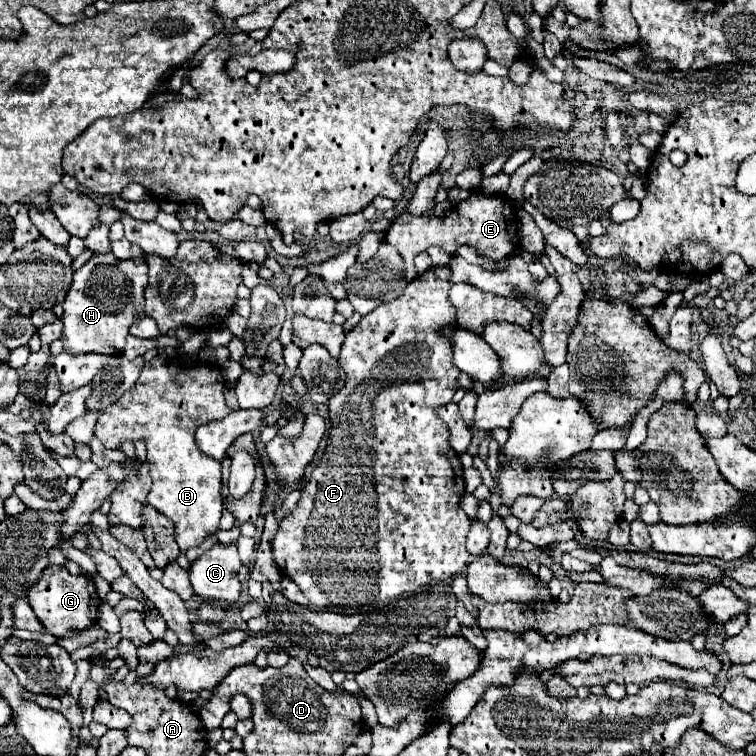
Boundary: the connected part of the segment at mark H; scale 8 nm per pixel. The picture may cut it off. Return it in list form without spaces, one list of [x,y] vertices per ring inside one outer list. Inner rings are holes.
[[[94,254],[88,262],[74,272],[72,286],[62,302],[62,342],[68,354],[108,354],[116,356],[126,346],[128,328],[144,316],[144,290],[148,286],[146,258],[116,260],[112,254]]]

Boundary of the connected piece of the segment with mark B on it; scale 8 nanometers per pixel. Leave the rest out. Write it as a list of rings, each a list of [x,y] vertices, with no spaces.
[[[156,356],[150,360],[138,378],[138,382],[118,400],[110,410],[104,410],[98,416],[96,422],[96,438],[112,450],[120,450],[120,442],[138,442],[144,440],[148,448],[148,472],[152,476],[152,490],[148,494],[150,506],[160,510],[164,516],[168,516],[176,524],[176,542],[182,552],[188,548],[200,546],[208,532],[218,532],[220,514],[224,510],[222,506],[222,494],[220,494],[220,462],[206,456],[194,440],[194,432],[210,422],[210,420],[222,420],[230,414],[230,408],[224,402],[224,374],[216,362],[196,360],[196,358],[162,358]]]

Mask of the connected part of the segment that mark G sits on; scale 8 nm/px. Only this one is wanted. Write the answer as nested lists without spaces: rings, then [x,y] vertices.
[[[48,566],[46,574],[42,574],[38,584],[34,584],[34,590],[30,590],[28,602],[32,604],[44,628],[56,638],[64,638],[70,630],[84,630],[92,626],[100,606],[100,598],[96,594],[94,584],[82,574],[72,576],[64,566]]]

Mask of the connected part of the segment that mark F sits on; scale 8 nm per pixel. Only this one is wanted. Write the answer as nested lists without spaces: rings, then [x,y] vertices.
[[[448,266],[430,268],[428,272],[414,278],[406,286],[402,298],[396,298],[394,302],[384,302],[382,306],[378,306],[376,310],[366,314],[360,320],[360,324],[352,332],[346,334],[346,340],[342,344],[342,352],[338,356],[338,362],[340,362],[342,370],[346,372],[346,384],[328,402],[330,404],[328,446],[326,446],[322,458],[318,460],[316,468],[312,470],[310,482],[304,486],[296,508],[292,510],[292,514],[288,518],[284,518],[284,522],[278,528],[276,538],[272,542],[274,562],[278,564],[280,572],[286,574],[302,590],[302,594],[310,600],[310,606],[320,606],[320,608],[372,606],[372,604],[378,604],[384,600],[398,598],[402,594],[410,594],[420,586],[452,578],[452,576],[464,572],[464,568],[470,564],[470,554],[466,550],[466,534],[470,530],[470,518],[466,516],[466,512],[460,512],[460,498],[466,492],[464,480],[462,480],[462,464],[460,464],[458,454],[452,450],[452,446],[448,442],[448,438],[450,438],[448,426],[434,412],[438,406],[446,406],[452,402],[452,396],[458,390],[458,376],[460,376],[460,370],[452,364],[450,342],[446,342],[446,338],[442,338],[442,334],[438,334],[438,330],[442,326],[454,324],[454,306],[450,306],[450,300],[448,300],[448,290],[450,290],[448,276],[450,276]]]

